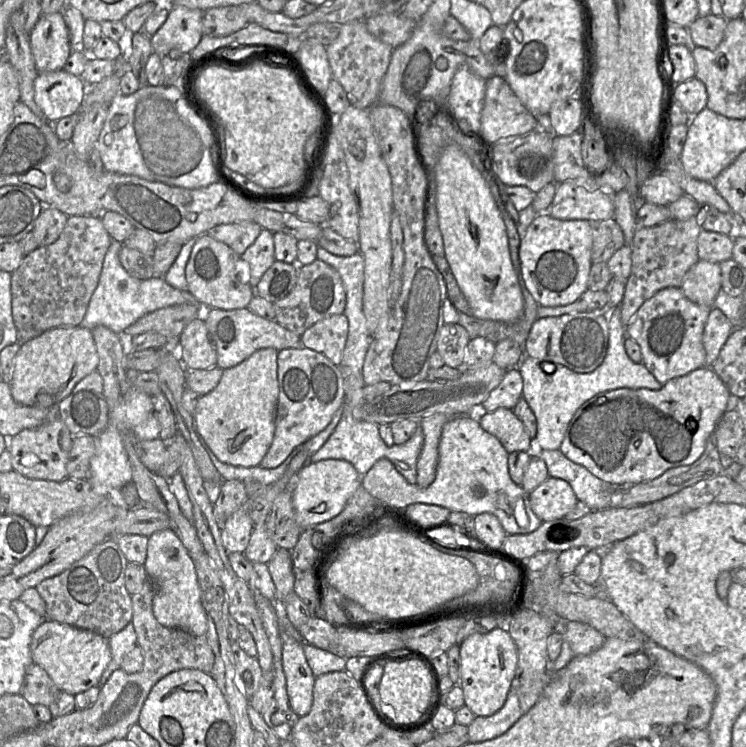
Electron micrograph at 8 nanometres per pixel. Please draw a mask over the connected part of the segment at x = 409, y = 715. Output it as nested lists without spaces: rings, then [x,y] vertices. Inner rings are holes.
[[[409,659],[388,662],[383,668],[377,690],[380,709],[396,722],[410,723],[420,719],[432,697],[432,679],[427,666],[418,659]]]

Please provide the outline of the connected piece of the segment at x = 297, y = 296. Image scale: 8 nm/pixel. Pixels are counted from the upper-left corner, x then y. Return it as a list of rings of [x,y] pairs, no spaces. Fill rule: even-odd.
[[[318,258],[311,264],[298,265],[298,277],[294,288],[285,298],[273,303],[275,321],[300,337],[316,322],[344,313],[345,305],[346,292],[339,273]]]

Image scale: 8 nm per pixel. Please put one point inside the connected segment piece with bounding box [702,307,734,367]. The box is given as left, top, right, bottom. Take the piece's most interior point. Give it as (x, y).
(717, 329)

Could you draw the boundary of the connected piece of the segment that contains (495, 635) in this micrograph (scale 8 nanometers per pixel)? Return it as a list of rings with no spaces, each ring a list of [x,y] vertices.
[[[500,626],[488,633],[468,636],[460,645],[460,686],[463,690],[465,706],[475,716],[491,716],[504,705],[518,666],[518,650],[506,629]]]

